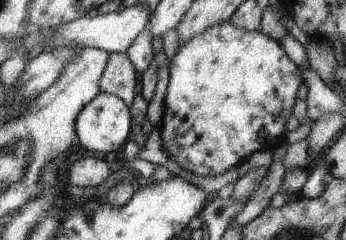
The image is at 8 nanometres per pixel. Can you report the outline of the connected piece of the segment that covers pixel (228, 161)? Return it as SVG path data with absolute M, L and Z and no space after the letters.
M221 21L208 28L205 32L191 37L184 45L181 45L171 59L169 70L170 77L164 99L164 113L159 122L161 146L169 160L178 164L182 169L200 177L214 177L227 172L231 167L236 167L247 155L261 151L272 153L285 143L287 133L286 122L292 115L292 108L297 100L297 90L299 90L299 86L301 86L301 82L304 82L304 80L302 79L300 68L287 56L281 43L273 40L270 36L267 36L260 30L247 31L238 29L231 21Z

